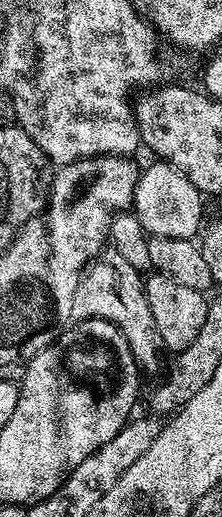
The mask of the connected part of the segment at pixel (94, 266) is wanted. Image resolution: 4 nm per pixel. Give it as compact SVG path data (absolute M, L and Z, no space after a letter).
M112 247L106 248L88 266L75 291L72 320L86 321L92 317L110 321L119 327L129 345L135 343L135 339L147 339L145 335L151 335L151 323L155 323L155 315L151 315L151 307L147 303L142 274Z

